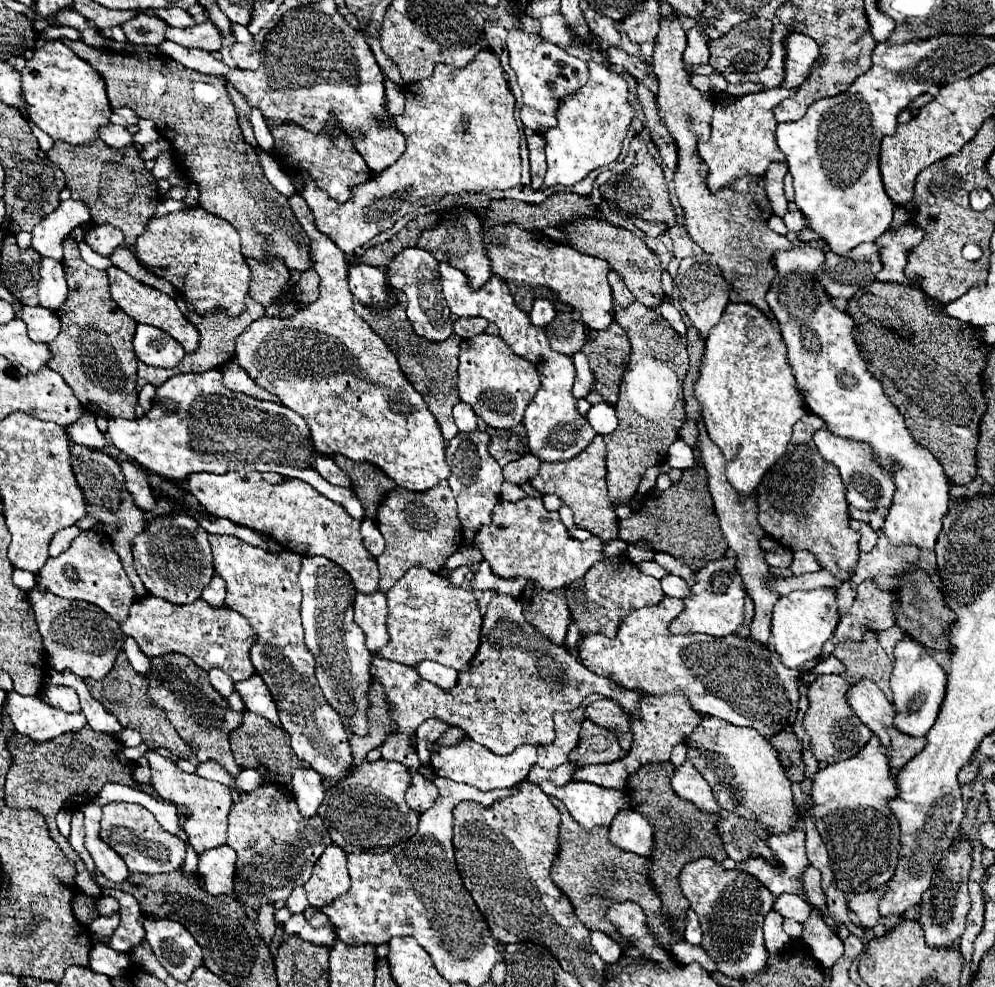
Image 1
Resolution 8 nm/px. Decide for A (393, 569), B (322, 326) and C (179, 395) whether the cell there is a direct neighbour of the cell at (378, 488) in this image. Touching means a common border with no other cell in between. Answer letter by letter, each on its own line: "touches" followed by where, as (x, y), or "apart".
A: touches (382, 501)
B: touches (368, 463)
C: touches (359, 501)

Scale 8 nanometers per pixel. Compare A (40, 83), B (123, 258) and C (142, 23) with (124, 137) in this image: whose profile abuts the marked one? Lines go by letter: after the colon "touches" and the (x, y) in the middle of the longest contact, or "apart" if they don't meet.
A: touches (99, 128)
B: apart
C: apart

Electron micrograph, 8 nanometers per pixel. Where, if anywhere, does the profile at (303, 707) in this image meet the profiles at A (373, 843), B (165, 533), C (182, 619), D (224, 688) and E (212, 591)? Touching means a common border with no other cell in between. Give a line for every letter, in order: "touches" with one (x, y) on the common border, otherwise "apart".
A: touches (343, 777)
B: touches (211, 553)
C: touches (253, 631)
D: apart
E: touches (225, 585)

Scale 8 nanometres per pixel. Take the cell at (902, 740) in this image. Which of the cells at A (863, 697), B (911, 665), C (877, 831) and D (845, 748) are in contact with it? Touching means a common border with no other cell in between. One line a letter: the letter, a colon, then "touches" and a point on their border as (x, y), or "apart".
A: touches (889, 737)
B: touches (907, 733)
C: touches (888, 760)
D: apart

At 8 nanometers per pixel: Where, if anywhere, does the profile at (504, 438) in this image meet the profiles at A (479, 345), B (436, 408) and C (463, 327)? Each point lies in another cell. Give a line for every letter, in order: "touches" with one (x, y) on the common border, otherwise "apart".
A: touches (509, 427)
B: apart
C: apart

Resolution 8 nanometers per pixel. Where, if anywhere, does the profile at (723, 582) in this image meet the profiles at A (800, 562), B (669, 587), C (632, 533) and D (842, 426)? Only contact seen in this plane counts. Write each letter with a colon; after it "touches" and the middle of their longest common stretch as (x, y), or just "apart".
A: apart
B: touches (690, 594)
C: touches (709, 561)
D: apart

